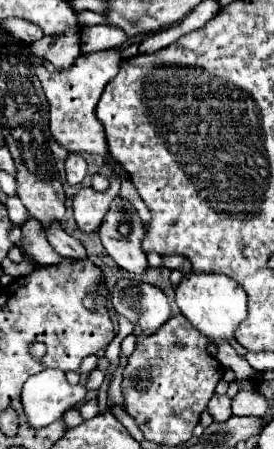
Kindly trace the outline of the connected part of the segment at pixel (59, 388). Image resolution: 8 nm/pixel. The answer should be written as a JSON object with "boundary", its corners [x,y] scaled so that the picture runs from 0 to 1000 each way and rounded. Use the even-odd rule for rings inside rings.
{"boundary":[[[172,820],[91,851],[77,895],[106,944],[157,953],[223,931],[281,895],[303,895],[310,878],[310,855],[259,860],[230,824]]]}

